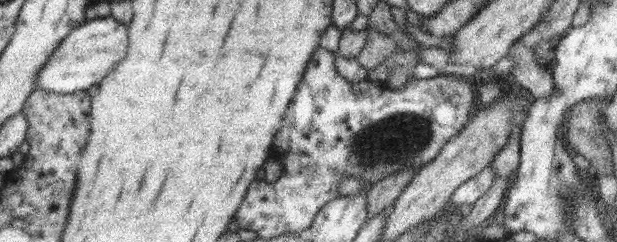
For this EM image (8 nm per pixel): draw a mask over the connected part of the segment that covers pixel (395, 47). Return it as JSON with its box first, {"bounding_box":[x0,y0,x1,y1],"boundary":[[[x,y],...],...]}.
{"bounding_box":[356,26,399,72],"boundary":[[[373,26],[365,29],[365,44],[356,57],[356,62],[368,72],[376,69],[379,63],[384,62],[393,51],[399,51],[399,44],[387,38],[383,32],[375,30]]]}

